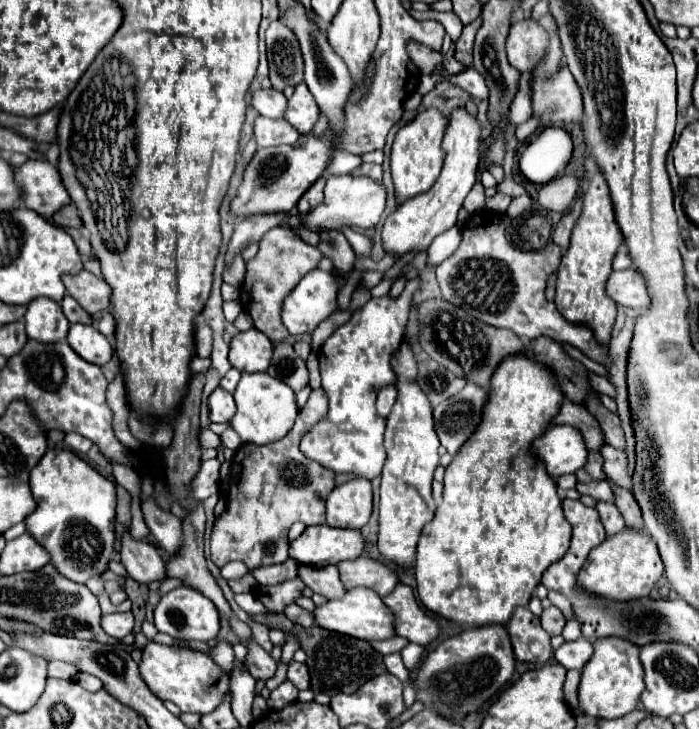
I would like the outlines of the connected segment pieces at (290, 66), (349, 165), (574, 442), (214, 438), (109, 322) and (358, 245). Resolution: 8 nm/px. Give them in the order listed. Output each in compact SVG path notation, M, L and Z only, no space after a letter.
M278 19L266 29L270 83L274 89L284 91L286 85L302 83L302 55L294 33Z
M338 147L334 153L332 153L332 159L328 163L328 169L326 173L328 175L346 175L350 173L352 169L356 169L360 165L360 157L358 155L352 155L348 151L344 151L342 147Z
M552 425L534 441L534 455L546 463L548 473L556 479L566 473L576 473L588 461L588 449L582 433L576 427Z
M208 427L206 429L200 429L198 439L200 439L200 445L202 447L214 447L216 449L220 445L220 437L216 433L212 433Z
M110 313L105 314L97 321L97 328L106 338L113 339L115 331L115 321Z
M344 227L344 229L342 229L342 233L344 233L344 235L346 235L346 239L350 241L350 245L352 245L354 253L356 253L358 257L370 257L370 255L372 255L374 241L372 241L372 239L368 239L368 235L358 233L358 231L352 231L350 227Z

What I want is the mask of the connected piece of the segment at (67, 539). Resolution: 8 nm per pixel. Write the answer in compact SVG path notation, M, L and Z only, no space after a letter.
M58 447L50 449L30 471L30 487L36 511L24 521L26 531L48 551L54 569L62 577L82 585L92 577L100 577L108 569L116 541L114 481L102 477L72 451Z

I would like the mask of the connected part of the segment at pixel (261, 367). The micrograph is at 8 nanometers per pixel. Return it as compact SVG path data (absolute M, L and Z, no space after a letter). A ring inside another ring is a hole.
M258 329L238 333L230 343L228 361L242 373L266 371L272 357L272 341Z

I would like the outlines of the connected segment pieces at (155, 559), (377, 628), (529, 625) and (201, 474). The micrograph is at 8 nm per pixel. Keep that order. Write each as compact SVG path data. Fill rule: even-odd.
M126 535L120 555L128 575L138 583L148 585L152 581L166 579L166 563L148 541L134 541L130 535Z
M368 587L350 589L342 599L332 599L332 601L316 607L314 617L316 617L316 623L322 625L324 629L338 631L338 633L352 635L352 637L366 639L366 641L390 639L392 635L396 635L396 631L394 631L396 615L386 607L382 597L376 591L368 589Z
M516 607L508 621L508 633L512 637L514 655L518 661L548 661L552 657L550 635L542 629L540 617L528 607Z
M218 459L202 461L200 471L196 473L196 477L190 483L190 499L204 501L212 493L218 493L218 489L220 489L218 469L220 469L220 461Z

